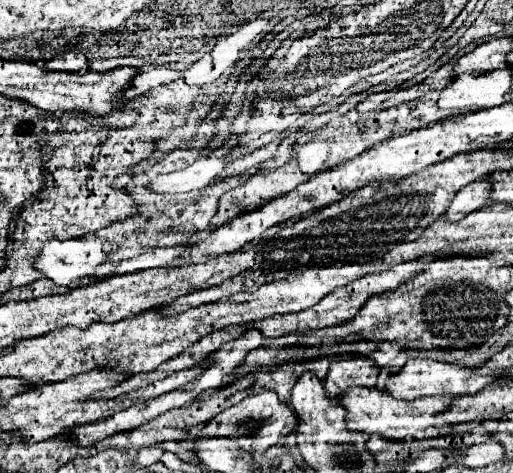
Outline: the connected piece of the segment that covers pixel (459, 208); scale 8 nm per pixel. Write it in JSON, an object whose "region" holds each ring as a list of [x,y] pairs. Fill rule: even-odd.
{"region":[[[488,179],[466,185],[462,191],[458,191],[458,195],[452,199],[450,207],[444,211],[444,219],[448,223],[456,223],[456,221],[464,219],[468,213],[482,209],[488,203],[488,195],[490,195]]]}

